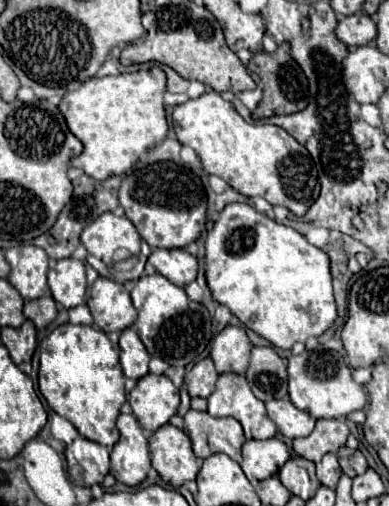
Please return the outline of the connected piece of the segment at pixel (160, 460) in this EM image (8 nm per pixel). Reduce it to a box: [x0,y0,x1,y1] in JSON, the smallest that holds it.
[148,424,198,488]

